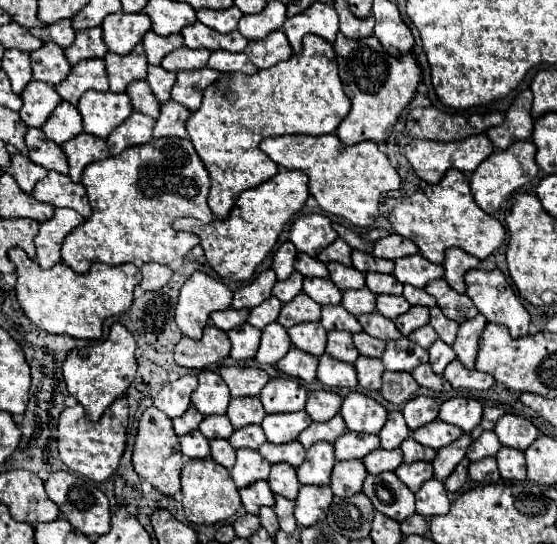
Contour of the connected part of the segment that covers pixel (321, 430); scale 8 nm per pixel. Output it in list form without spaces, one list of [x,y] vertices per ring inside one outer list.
[[[340,415],[332,417],[330,421],[324,421],[324,423],[312,423],[308,429],[304,429],[298,437],[298,441],[302,443],[304,449],[310,449],[314,443],[318,441],[326,441],[326,443],[334,443],[340,435],[344,435],[348,429],[346,429],[346,423],[342,421]]]

